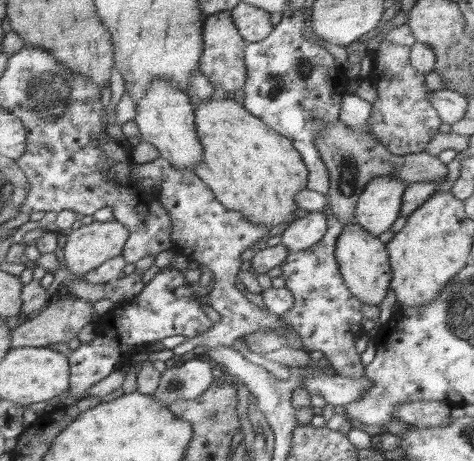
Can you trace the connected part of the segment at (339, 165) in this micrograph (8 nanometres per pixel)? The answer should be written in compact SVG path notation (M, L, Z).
M335 120L325 124L314 137L314 146L321 155L329 173L328 206L341 227L354 222L354 207L367 180L375 176L399 178L406 185L415 182L430 182L447 175L447 168L437 156L419 152L407 155L389 153L371 134L352 130L346 123Z

